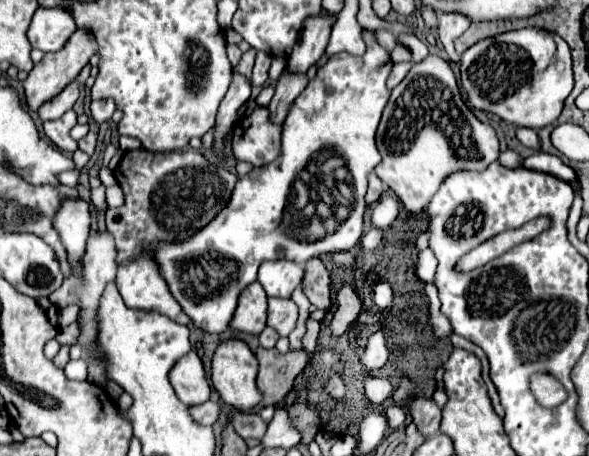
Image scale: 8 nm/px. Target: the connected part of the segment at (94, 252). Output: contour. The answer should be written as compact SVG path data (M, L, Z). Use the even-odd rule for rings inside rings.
M108 230L104 232L94 232L88 238L86 244L86 256L84 256L84 276L82 278L68 278L62 282L62 286L50 296L52 302L76 302L78 306L82 306L82 318L80 318L80 330L82 330L82 338L80 338L80 346L84 350L88 350L92 346L94 334L96 334L96 326L94 326L94 314L98 308L98 298L104 290L104 286L116 278L116 246L114 246L114 238Z

